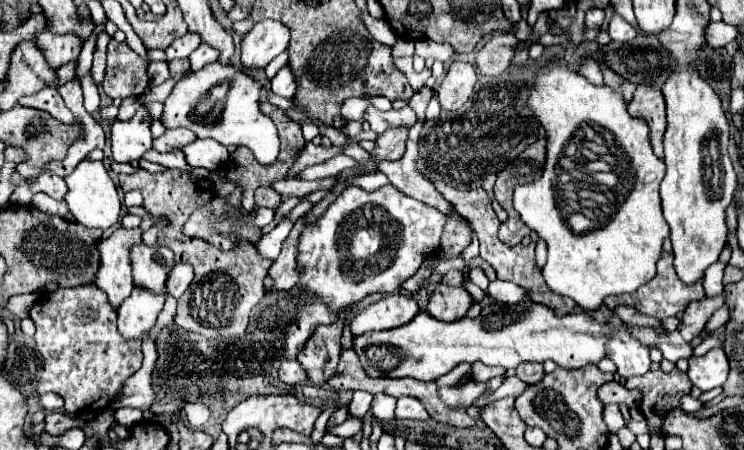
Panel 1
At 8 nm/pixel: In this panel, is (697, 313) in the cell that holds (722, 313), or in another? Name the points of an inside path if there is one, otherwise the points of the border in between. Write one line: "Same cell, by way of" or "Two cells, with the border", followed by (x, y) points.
Two cells, with the border (703, 335), (706, 322), (723, 305)

